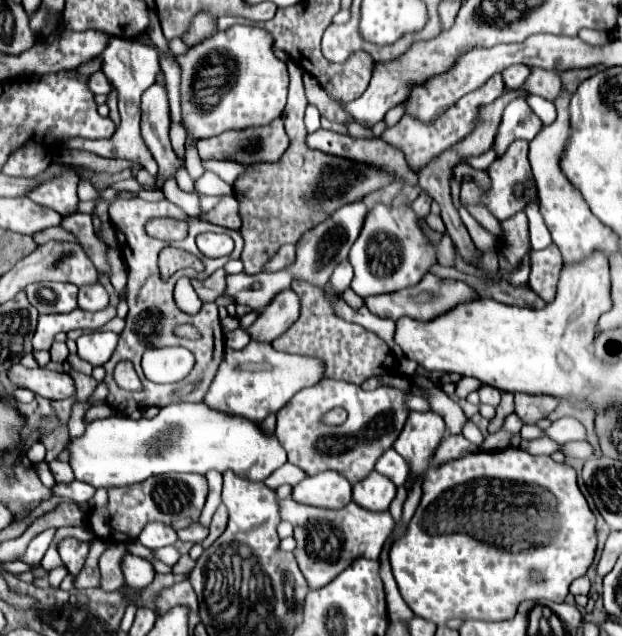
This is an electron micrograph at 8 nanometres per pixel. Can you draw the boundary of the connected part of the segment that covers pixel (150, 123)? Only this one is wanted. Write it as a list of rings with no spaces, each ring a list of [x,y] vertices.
[[[155,83],[141,97],[141,137],[153,153],[159,173],[165,175],[165,179],[173,177],[177,167],[181,167],[181,161],[173,153],[169,141],[169,125],[167,89]]]

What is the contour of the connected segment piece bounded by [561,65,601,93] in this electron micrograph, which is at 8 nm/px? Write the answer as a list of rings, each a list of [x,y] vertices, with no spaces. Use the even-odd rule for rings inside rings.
[[[601,65],[599,67],[589,67],[589,69],[569,69],[569,71],[563,71],[561,73],[561,81],[569,89],[569,93],[573,93],[581,81],[589,79],[597,71],[601,71]]]

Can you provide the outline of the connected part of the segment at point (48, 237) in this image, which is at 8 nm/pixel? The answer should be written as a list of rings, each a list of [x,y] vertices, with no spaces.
[[[49,227],[41,233],[35,233],[33,237],[37,237],[37,241],[41,243],[47,243],[47,241],[71,241],[71,243],[77,243],[77,237],[69,231],[65,231],[63,227]]]

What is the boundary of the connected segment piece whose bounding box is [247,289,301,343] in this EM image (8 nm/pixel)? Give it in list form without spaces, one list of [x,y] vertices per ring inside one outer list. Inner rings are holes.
[[[285,289],[273,297],[273,301],[261,311],[259,319],[247,329],[247,333],[257,341],[273,341],[277,335],[285,333],[293,321],[297,321],[301,309],[301,299],[293,289]]]

